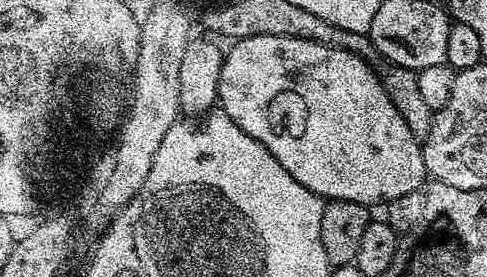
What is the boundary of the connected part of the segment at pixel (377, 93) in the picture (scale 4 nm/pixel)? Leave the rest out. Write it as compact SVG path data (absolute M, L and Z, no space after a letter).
M280 35L244 37L235 40L231 45L234 46L225 54L218 84L218 101L221 112L231 117L245 133L252 135L252 139L264 143L264 147L268 147L268 151L272 151L276 163L280 163L280 167L284 167L284 171L288 171L288 175L292 175L292 179L296 179L296 183L304 183L304 187L308 187L308 191L312 191L317 197L331 201L351 201L367 207L375 207L374 205L378 204L381 206L392 199L400 199L400 195L416 193L423 188L428 174L419 138L414 137L412 131L408 131L408 123L404 123L404 115L400 115L400 111L396 111L396 107L392 107L392 99L388 99L386 88L382 86L381 76L376 69L374 73L375 66L371 62L354 53L349 53L346 49L335 49L333 45L295 37L281 37Z

